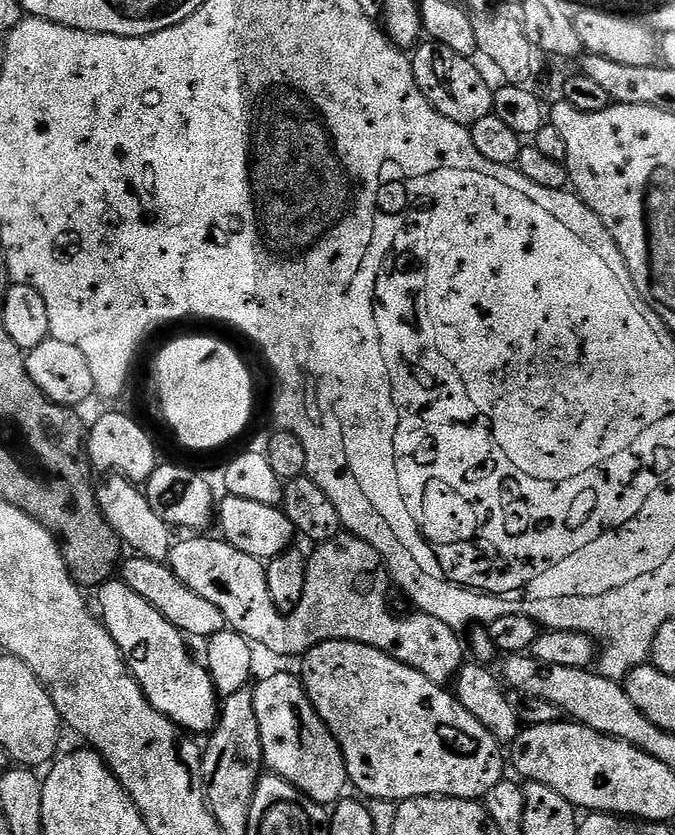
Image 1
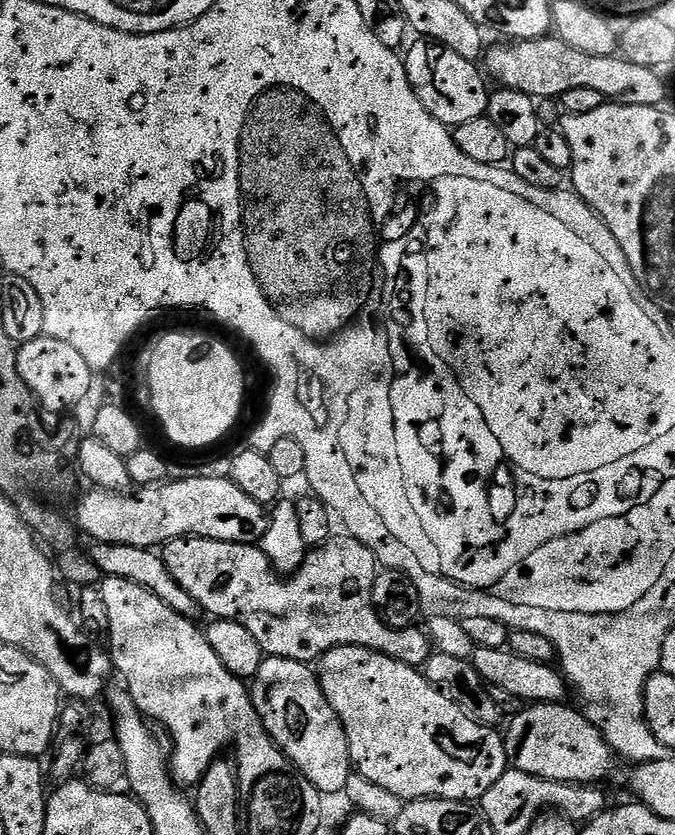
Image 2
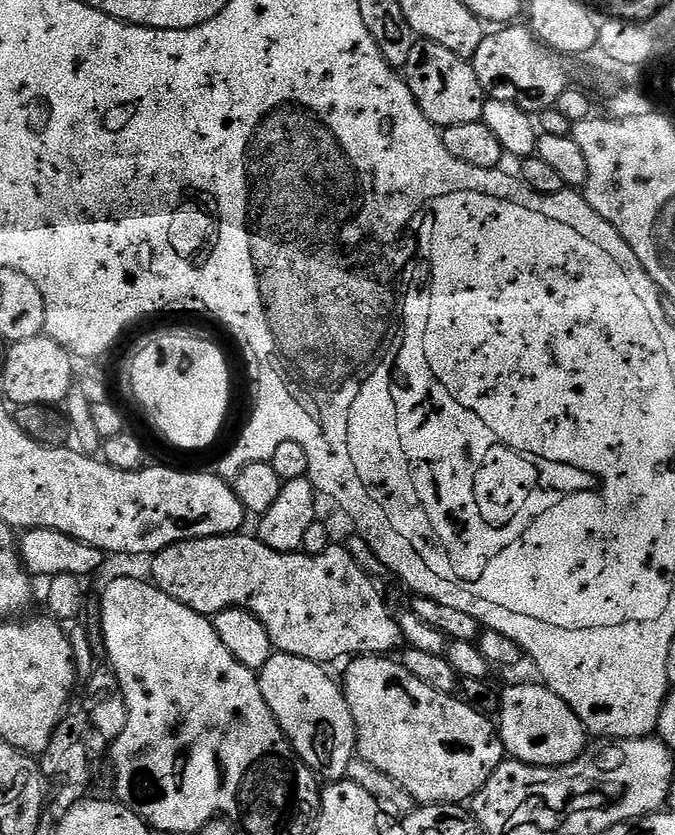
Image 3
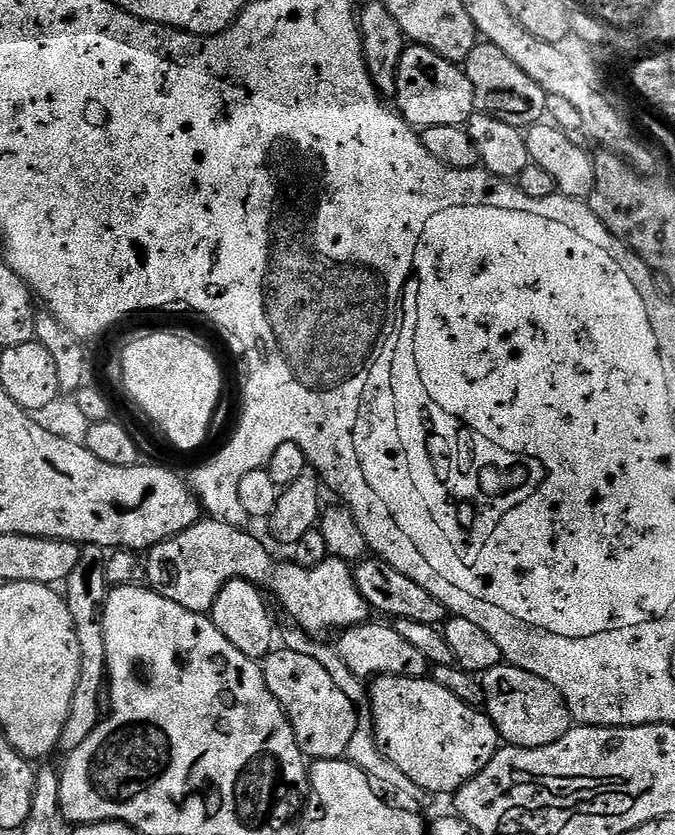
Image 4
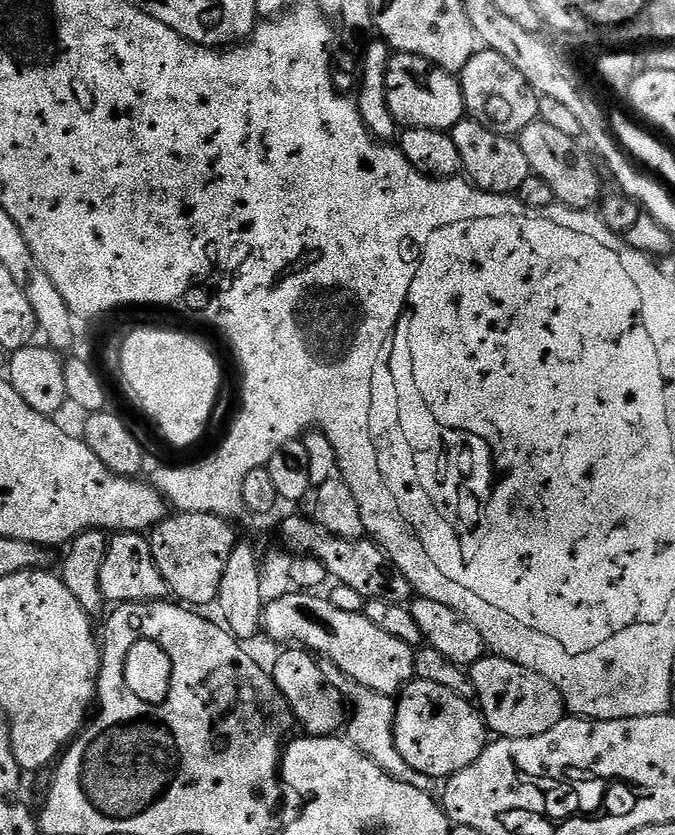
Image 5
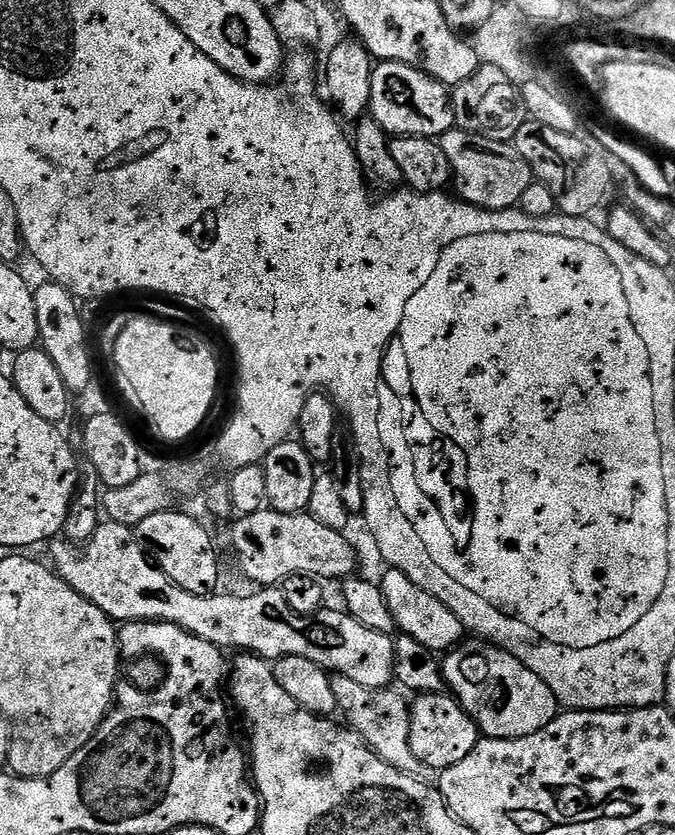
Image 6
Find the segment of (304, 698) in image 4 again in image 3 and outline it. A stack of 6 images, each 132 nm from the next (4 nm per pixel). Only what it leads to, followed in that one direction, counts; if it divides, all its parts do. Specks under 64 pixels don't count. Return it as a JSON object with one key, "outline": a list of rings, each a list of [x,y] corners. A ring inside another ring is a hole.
{"outline":[[[276,652],[266,662],[266,666],[258,669],[262,698],[266,698],[266,706],[274,714],[278,726],[286,734],[286,738],[296,751],[296,757],[316,773],[324,782],[340,782],[347,777],[348,767],[352,760],[357,759],[356,723],[354,714],[344,697],[344,689],[334,677],[328,673],[329,669],[322,664],[315,664],[306,658],[291,656],[285,652]]]}

